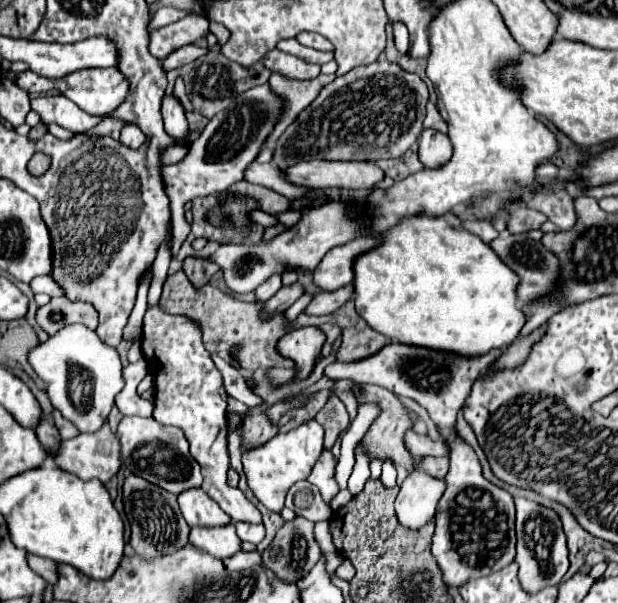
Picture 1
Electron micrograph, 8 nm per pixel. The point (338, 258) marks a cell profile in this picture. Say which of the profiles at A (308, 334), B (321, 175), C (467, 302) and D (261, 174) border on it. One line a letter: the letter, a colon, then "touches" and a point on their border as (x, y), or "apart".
A: apart
B: apart
C: touches (362, 253)
D: apart

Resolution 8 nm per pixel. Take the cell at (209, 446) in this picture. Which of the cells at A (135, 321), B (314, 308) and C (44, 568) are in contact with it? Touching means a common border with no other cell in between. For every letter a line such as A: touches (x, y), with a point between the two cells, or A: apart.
A: touches (142, 323)
B: apart
C: apart

